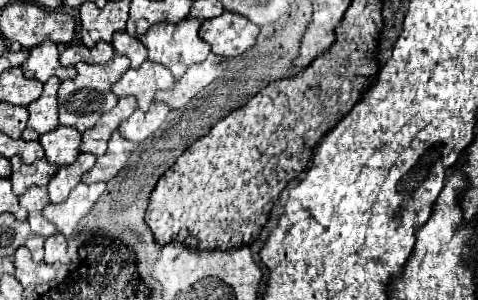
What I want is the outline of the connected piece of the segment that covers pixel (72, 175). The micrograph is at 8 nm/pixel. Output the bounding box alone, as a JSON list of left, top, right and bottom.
[47,152,95,204]

